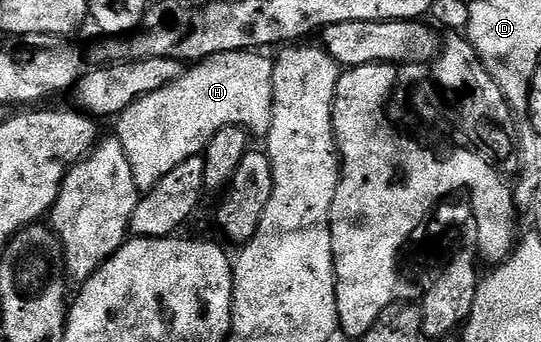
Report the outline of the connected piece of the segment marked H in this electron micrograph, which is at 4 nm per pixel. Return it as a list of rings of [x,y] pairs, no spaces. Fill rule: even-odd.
[[[259,50],[227,51],[201,59],[164,87],[165,108],[140,111],[146,103],[139,99],[119,116],[115,134],[126,149],[137,191],[149,191],[170,169],[204,152],[223,127],[243,127],[253,136],[267,136],[272,124],[273,60],[264,55]],[[188,111],[196,111],[196,119]]]

